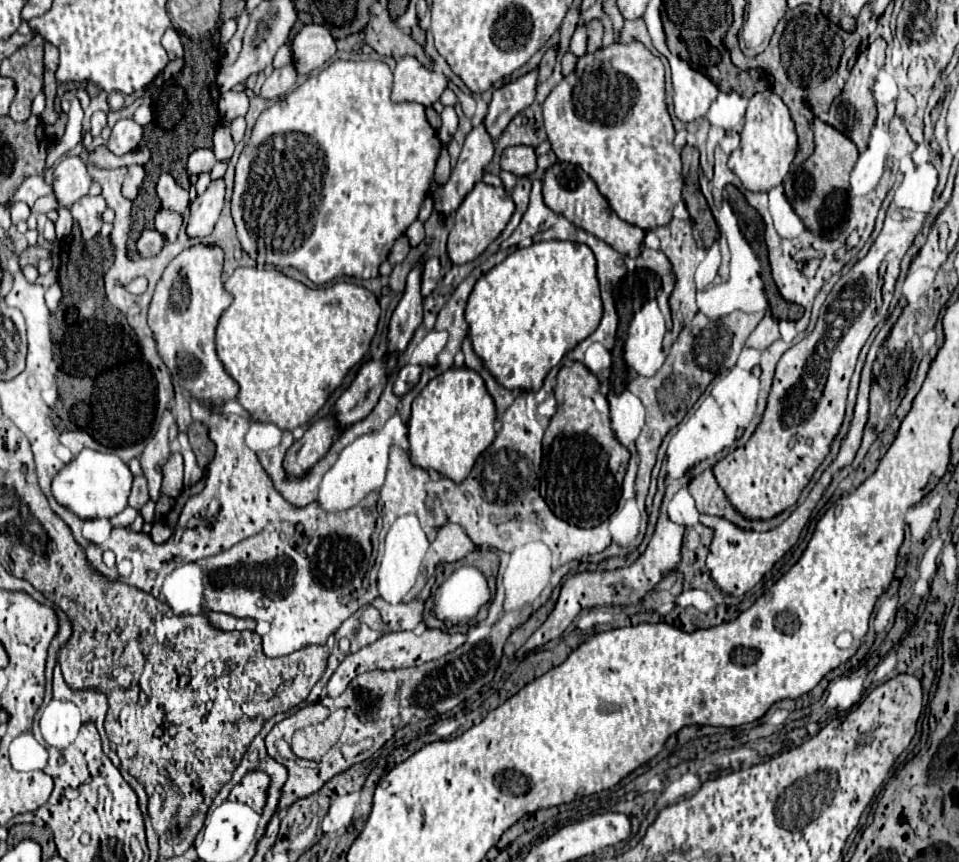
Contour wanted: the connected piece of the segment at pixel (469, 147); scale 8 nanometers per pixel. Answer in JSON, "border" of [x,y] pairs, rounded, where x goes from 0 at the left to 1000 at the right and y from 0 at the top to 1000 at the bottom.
{"border":[[[504,140],[493,147],[487,159],[479,187],[464,215],[449,215],[454,242],[470,249],[497,210],[504,208],[504,196],[514,182],[514,161],[510,159]]]}

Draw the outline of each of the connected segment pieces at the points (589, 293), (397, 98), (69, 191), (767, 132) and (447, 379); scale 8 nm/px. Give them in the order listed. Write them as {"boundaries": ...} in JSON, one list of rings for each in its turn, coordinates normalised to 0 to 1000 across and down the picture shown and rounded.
{"boundaries":[[[[583,277],[554,282],[552,287],[531,294],[525,305],[516,307],[497,326],[485,358],[495,410],[504,416],[514,437],[531,454],[560,454],[566,447],[568,435],[583,423],[587,412],[623,382],[627,368],[629,354],[618,291],[612,284]]],[[[429,64],[414,71],[410,87],[412,87],[412,96],[410,96],[408,115],[412,119],[433,117],[447,124],[460,113],[460,108],[466,101],[466,89],[462,85],[454,85],[441,78]]],[[[68,182],[59,189],[55,198],[55,222],[64,240],[72,242],[72,238],[76,238],[93,224],[93,217],[95,205],[84,182]]],[[[806,106],[787,108],[781,115],[773,168],[760,180],[760,196],[781,222],[802,222],[816,210],[831,177],[831,155],[823,126]]],[[[470,426],[445,444],[429,472],[426,495],[426,530],[429,537],[441,544],[454,544],[462,553],[481,560],[495,532],[516,509],[516,470],[506,451],[502,435],[487,426]]]]}

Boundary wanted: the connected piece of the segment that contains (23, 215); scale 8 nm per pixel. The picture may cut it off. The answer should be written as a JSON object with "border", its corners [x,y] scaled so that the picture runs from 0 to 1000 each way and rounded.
{"border":[[[14,235],[11,238],[11,254],[14,256],[26,256],[30,252],[32,242],[28,235]]]}

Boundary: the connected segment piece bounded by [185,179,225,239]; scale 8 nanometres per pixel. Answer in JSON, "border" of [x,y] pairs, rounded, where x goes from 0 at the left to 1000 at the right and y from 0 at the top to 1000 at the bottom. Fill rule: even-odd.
{"border":[[[226,208],[220,210],[216,222],[201,233],[197,259],[193,266],[197,277],[216,275],[222,268],[222,261],[226,259],[226,252],[233,240],[233,229],[235,229],[235,210]]]}

